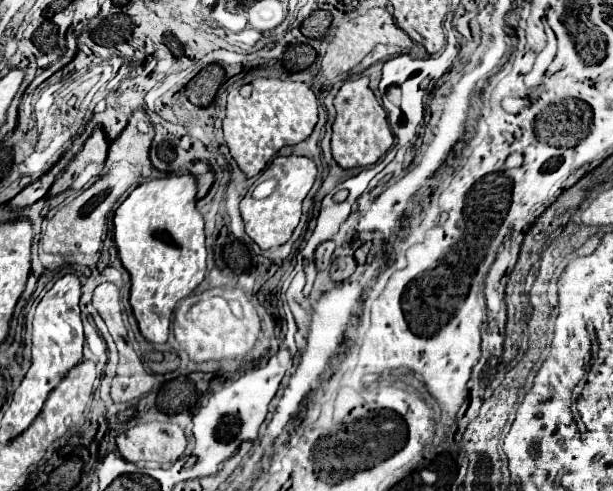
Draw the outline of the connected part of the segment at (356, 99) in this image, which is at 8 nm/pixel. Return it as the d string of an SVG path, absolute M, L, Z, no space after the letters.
M365 75L343 83L339 93L335 95L335 111L337 115L331 135L331 155L343 169L373 165L395 143L393 133L387 125L387 113L369 89L369 79Z

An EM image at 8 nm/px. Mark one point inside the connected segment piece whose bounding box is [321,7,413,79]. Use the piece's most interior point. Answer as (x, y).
(354, 39)

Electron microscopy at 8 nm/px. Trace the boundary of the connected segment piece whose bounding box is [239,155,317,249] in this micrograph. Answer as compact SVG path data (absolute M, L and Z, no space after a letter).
M277 155L269 167L257 177L255 185L265 181L265 179L277 179L277 187L275 191L265 197L265 199L253 199L251 195L245 195L239 203L239 211L245 223L245 233L261 247L261 249L271 249L271 247L279 247L283 245L293 229L297 227L299 219L301 219L301 203L305 199L305 195L309 193L313 181L317 175L317 167L309 157L297 157L297 155Z

